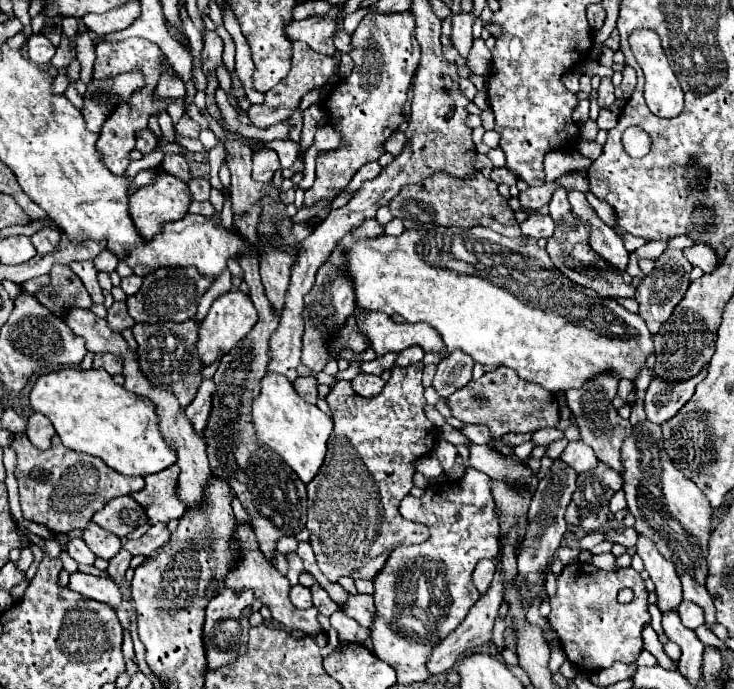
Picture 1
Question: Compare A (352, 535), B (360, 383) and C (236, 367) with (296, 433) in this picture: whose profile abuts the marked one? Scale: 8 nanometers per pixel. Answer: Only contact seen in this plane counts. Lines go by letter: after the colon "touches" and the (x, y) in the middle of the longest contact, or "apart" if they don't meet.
A: touches (325, 452)
B: apart
C: touches (266, 443)

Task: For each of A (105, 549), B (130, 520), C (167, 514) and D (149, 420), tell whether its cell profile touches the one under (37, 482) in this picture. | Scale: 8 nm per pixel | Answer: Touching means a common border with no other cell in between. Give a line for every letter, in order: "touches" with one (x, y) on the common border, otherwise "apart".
A: touches (84, 526)
B: touches (108, 501)
C: touches (143, 486)
D: touches (97, 457)

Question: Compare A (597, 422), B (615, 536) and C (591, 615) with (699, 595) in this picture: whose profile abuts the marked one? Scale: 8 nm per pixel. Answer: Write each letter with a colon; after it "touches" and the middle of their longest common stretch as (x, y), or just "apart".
A: apart
B: apart
C: apart

